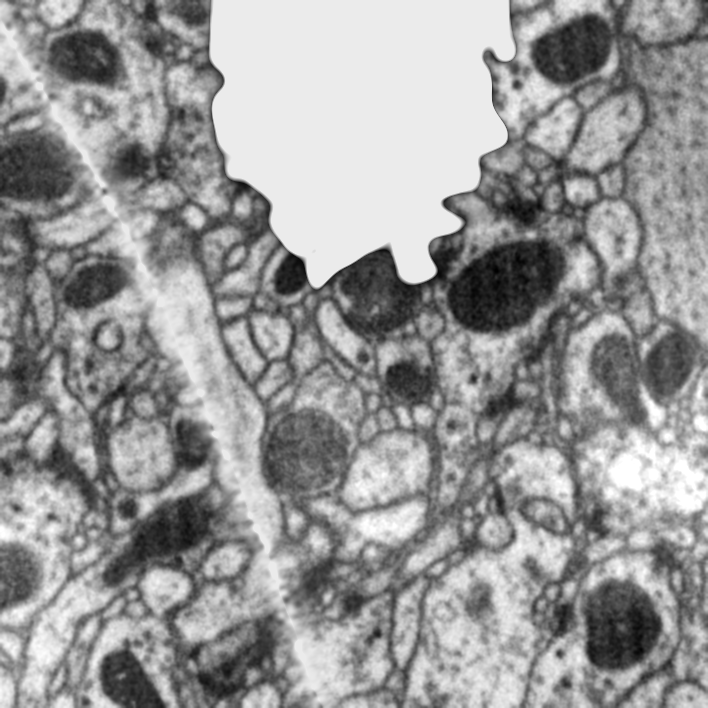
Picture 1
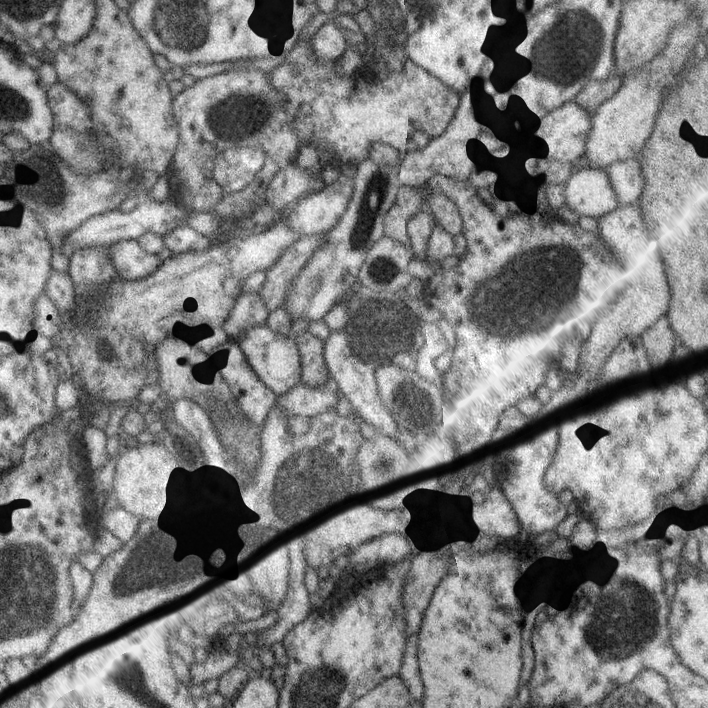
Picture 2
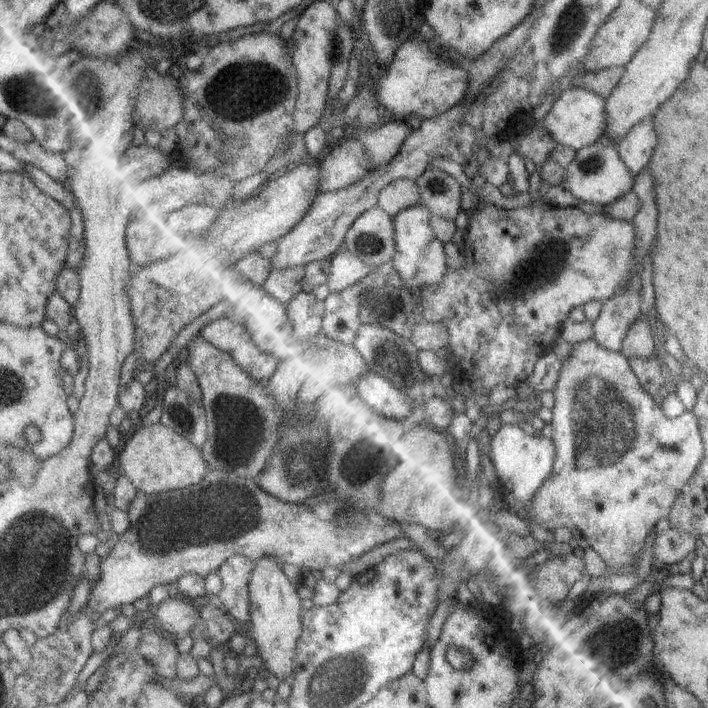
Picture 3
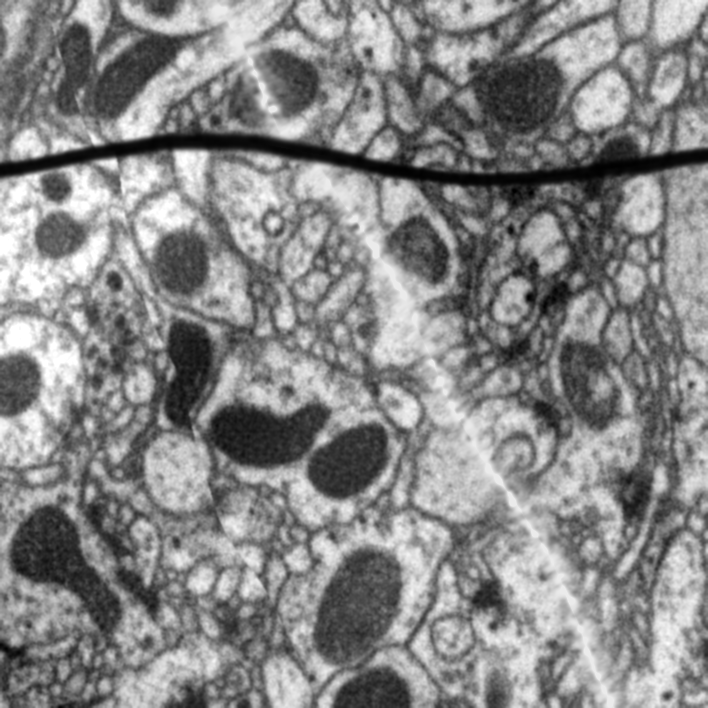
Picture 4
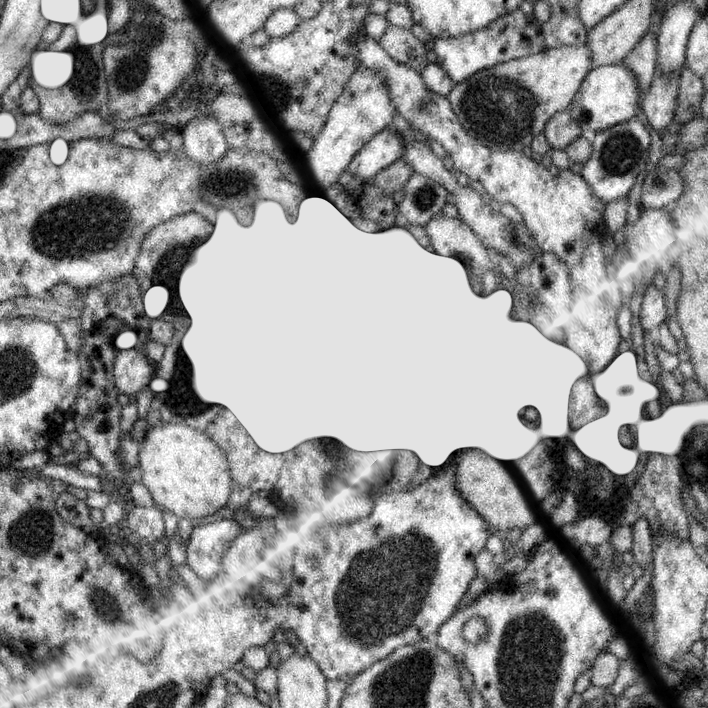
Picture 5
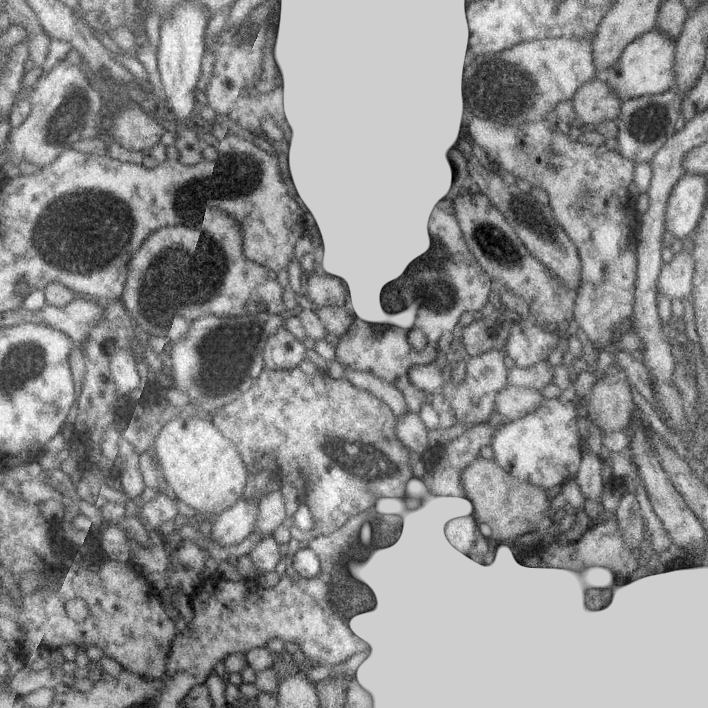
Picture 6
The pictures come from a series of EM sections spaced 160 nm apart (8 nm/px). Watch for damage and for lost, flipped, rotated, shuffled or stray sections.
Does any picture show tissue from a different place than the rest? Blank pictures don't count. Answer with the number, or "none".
none

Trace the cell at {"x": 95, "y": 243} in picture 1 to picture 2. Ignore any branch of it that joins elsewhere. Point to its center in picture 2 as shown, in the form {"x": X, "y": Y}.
{"x": 132, "y": 262}

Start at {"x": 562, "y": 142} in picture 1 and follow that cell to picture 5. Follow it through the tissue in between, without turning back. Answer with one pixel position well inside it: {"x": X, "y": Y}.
{"x": 610, "y": 95}

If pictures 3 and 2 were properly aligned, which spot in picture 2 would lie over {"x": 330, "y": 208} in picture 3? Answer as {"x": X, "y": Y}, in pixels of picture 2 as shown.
{"x": 334, "y": 234}

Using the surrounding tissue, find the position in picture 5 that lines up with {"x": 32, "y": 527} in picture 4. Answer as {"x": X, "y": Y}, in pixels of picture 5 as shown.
{"x": 22, "y": 520}

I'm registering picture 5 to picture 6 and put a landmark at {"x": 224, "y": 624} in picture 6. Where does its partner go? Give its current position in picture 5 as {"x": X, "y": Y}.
{"x": 235, "y": 626}

